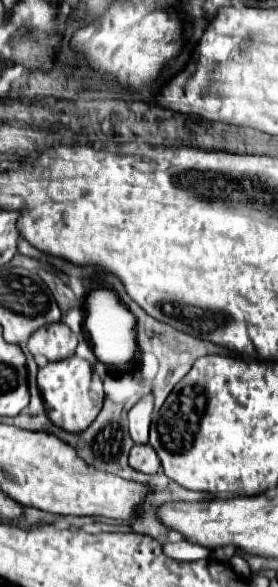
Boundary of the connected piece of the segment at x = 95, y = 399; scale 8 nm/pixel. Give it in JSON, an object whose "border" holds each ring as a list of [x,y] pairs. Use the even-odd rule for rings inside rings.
{"border":[[[76,356],[70,360],[62,360],[62,364],[46,364],[44,368],[40,368],[38,388],[52,424],[72,434],[84,432],[96,420],[104,404],[102,380],[94,376],[94,370],[86,360],[80,360]]]}

